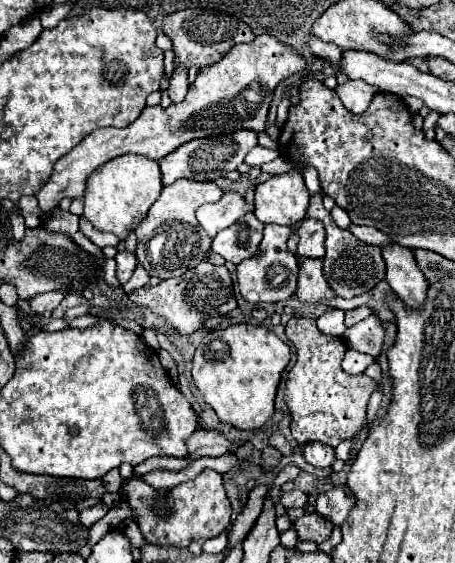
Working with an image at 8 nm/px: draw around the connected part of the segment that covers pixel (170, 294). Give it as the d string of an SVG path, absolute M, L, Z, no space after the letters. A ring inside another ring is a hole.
M203 261L201 265L197 265L195 269L189 269L181 277L165 279L149 289L145 289L145 287L137 289L137 291L129 293L129 299L139 307L151 309L157 317L163 317L167 321L167 325L171 325L181 337L189 337L195 331L199 331L203 327L205 319L217 317L217 315L227 315L237 307L233 285L231 285L231 275L229 275L227 267L225 265L215 267L209 261Z

